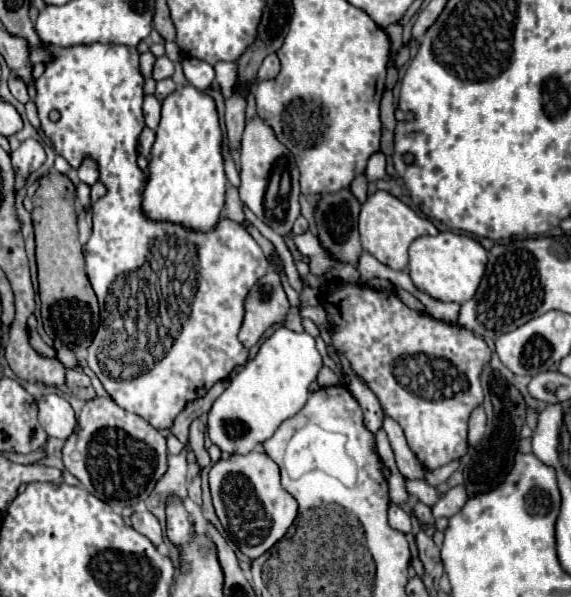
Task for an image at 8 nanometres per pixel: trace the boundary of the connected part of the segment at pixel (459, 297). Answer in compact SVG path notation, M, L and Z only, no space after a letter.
M449 230L439 232L437 236L421 236L409 246L409 276L413 284L431 298L443 302L463 304L465 300L471 300L485 272L485 264L487 252L477 240Z

